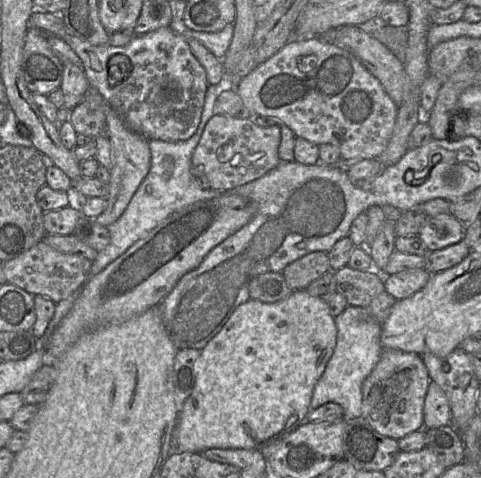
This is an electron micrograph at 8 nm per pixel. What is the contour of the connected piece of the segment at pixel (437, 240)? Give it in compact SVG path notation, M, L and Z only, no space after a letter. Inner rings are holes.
M451 214L428 217L417 235L428 252L441 250L463 240L465 225Z

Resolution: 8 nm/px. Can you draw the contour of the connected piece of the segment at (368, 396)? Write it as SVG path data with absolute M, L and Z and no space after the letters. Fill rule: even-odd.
M383 349L377 365L362 385L362 417L377 433L396 440L423 429L423 408L430 381L428 370L420 355ZM402 400L405 400L406 406L401 412L399 404Z

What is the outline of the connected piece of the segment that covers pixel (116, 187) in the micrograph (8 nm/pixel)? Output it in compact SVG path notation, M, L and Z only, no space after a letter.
M109 104L107 105L105 134L112 147L113 167L109 171L107 208L95 218L95 221L103 227L108 227L120 218L134 193L147 176L151 165L151 152L149 140L133 132Z

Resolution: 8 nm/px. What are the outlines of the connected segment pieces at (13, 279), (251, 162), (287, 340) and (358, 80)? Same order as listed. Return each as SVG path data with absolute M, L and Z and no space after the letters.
M41 240L25 253L2 263L2 268L7 283L57 304L82 288L89 279L91 264L92 261L82 256L59 252Z
M215 114L205 126L192 155L192 164L203 169L211 189L232 190L262 177L278 166L281 162L278 154L280 142L279 127L263 128L250 119Z
M306 290L293 291L288 298L276 303L264 303L250 299L239 305L222 329L200 351L200 356L196 362L195 384L178 414L177 423L171 437L171 450L172 446L175 445L175 451L191 453L202 453L207 449L249 449L260 451L262 448L288 435L299 425L306 422L306 417L310 411L313 389L334 352L336 341L337 327L335 317L331 316L328 303L320 298L311 296Z
M320 38L291 39L283 48L264 63L256 67L247 76L236 83L235 90L241 97L244 105L260 117L273 117L282 120L296 135L304 138L318 146L332 144L339 148L340 159L345 162L352 162L363 159L378 159L385 150L392 136L398 107L385 92L382 85L349 51L339 48L331 43L322 41Z

